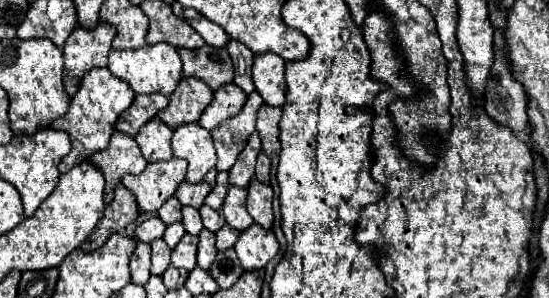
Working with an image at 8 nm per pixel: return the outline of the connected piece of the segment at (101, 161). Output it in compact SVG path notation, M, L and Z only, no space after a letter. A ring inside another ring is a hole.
M113 131L109 147L93 153L89 157L89 161L95 163L105 175L105 181L107 181L105 203L111 201L113 191L121 183L121 177L125 173L139 175L147 165L145 157L141 155L141 149L139 149L137 141L133 137L121 133L121 131Z

